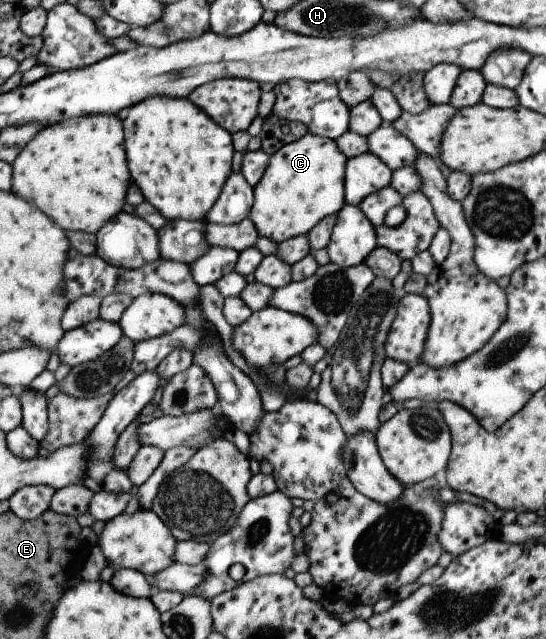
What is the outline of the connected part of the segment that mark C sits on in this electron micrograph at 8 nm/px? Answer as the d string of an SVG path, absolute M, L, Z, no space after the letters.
M306 132L300 139L280 146L269 156L269 162L253 187L253 202L248 217L257 234L279 244L292 236L307 234L322 218L336 214L345 204L343 200L345 163L347 157L337 148L334 140Z

